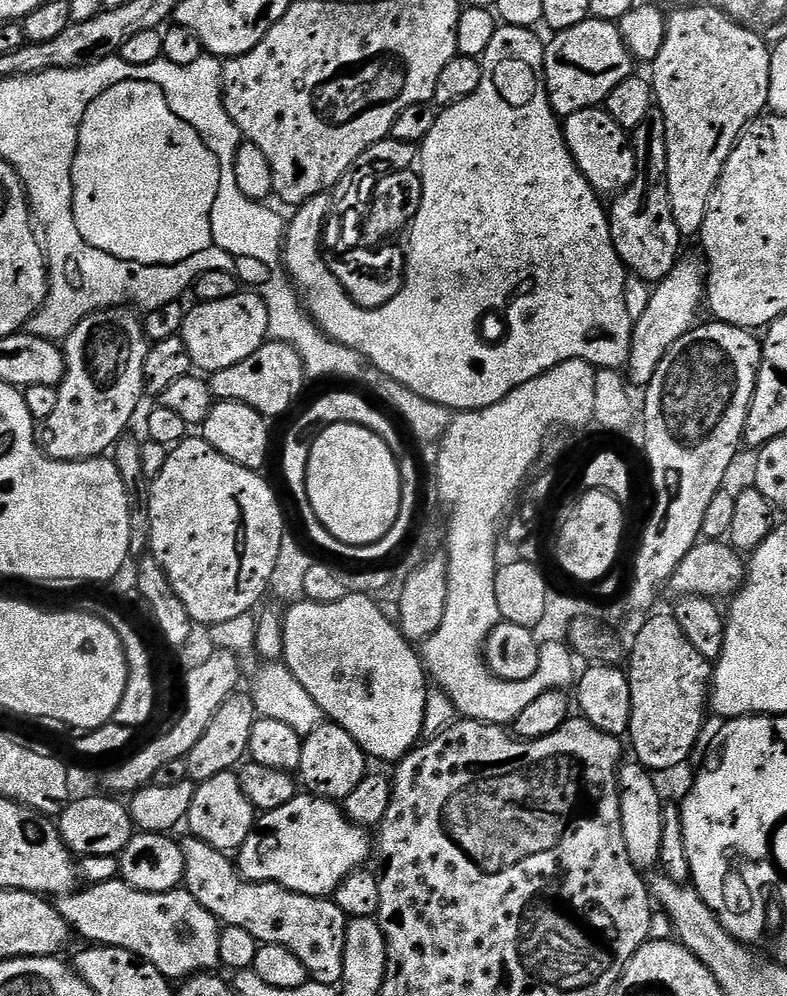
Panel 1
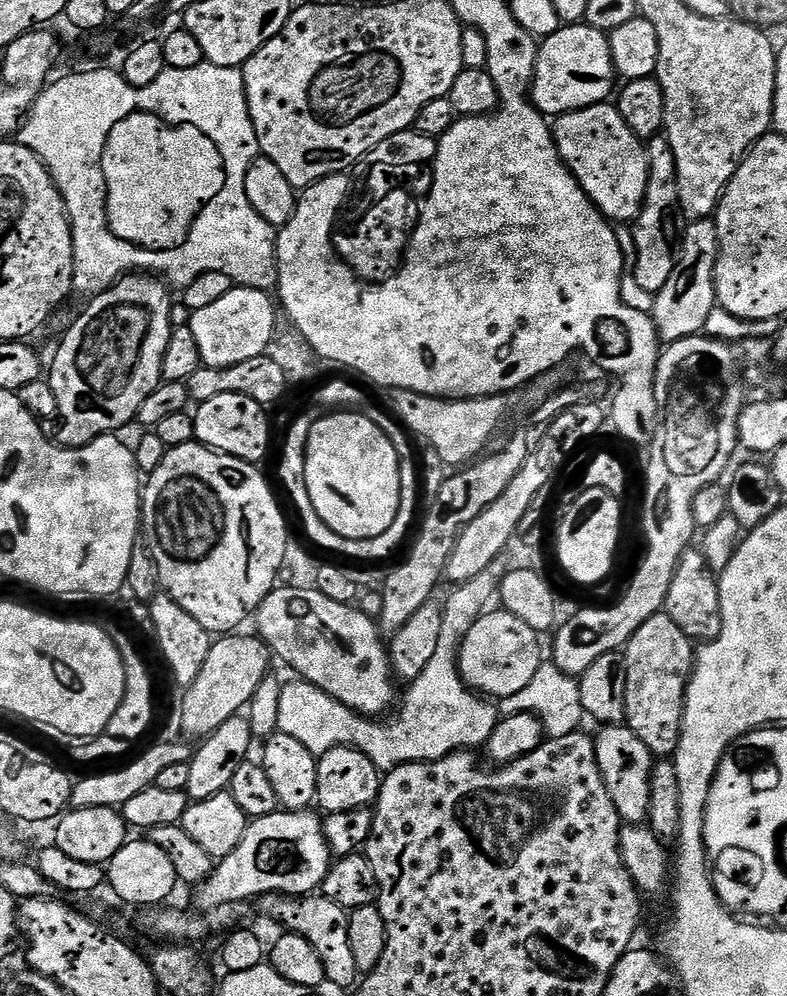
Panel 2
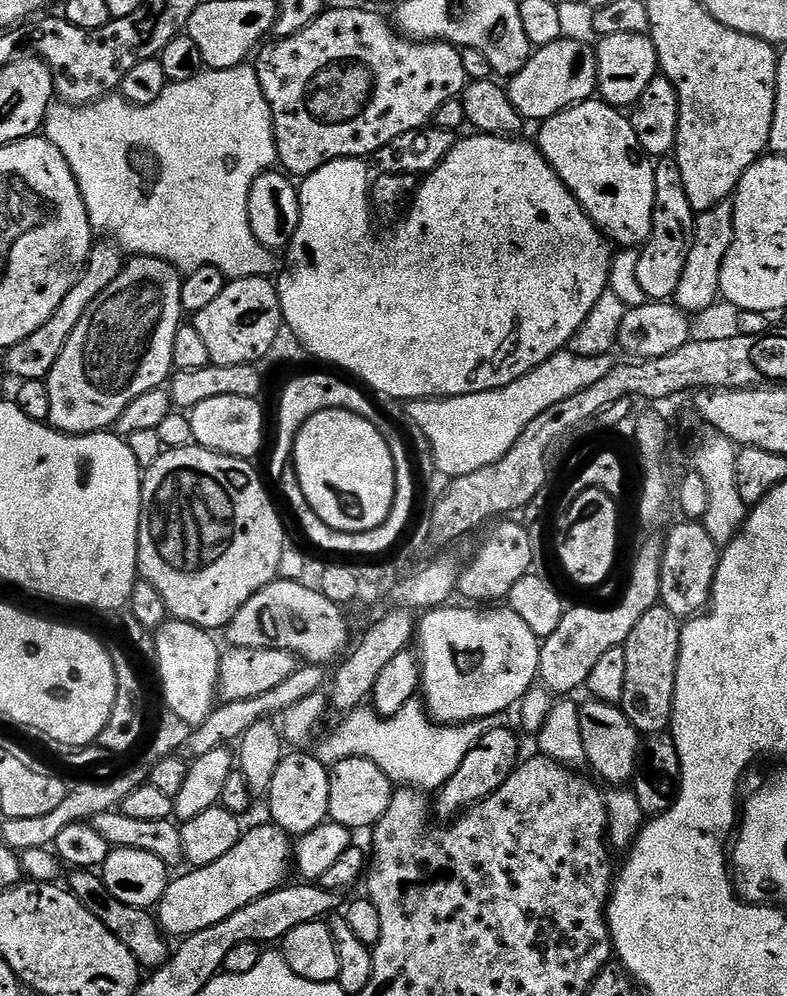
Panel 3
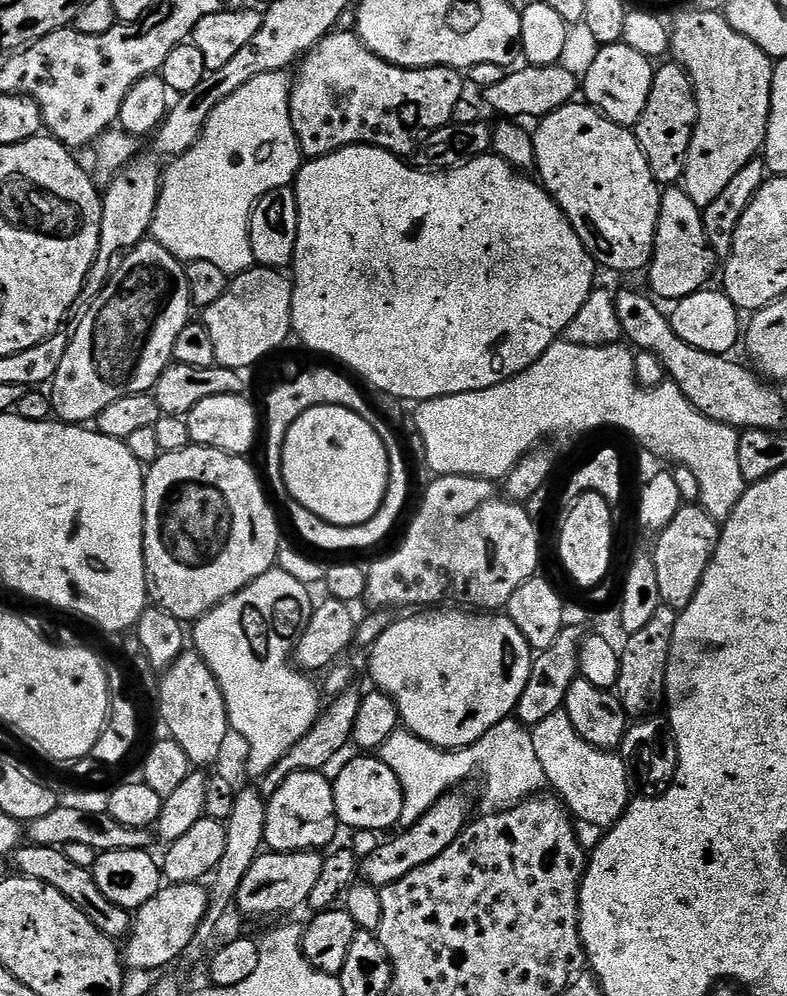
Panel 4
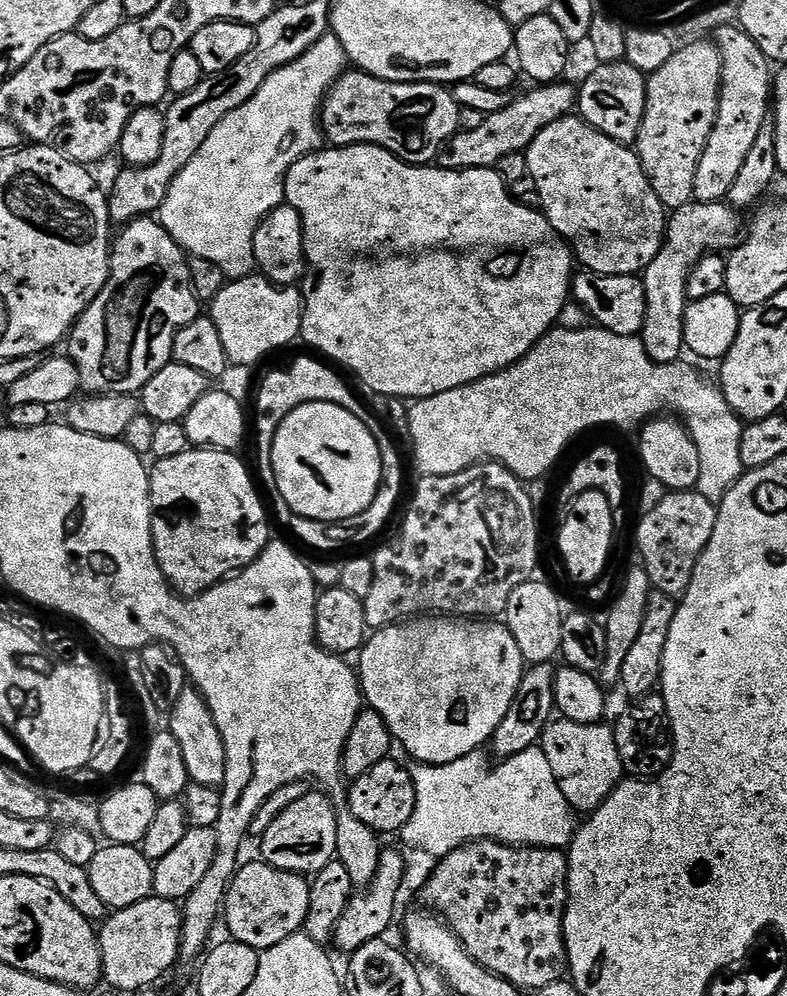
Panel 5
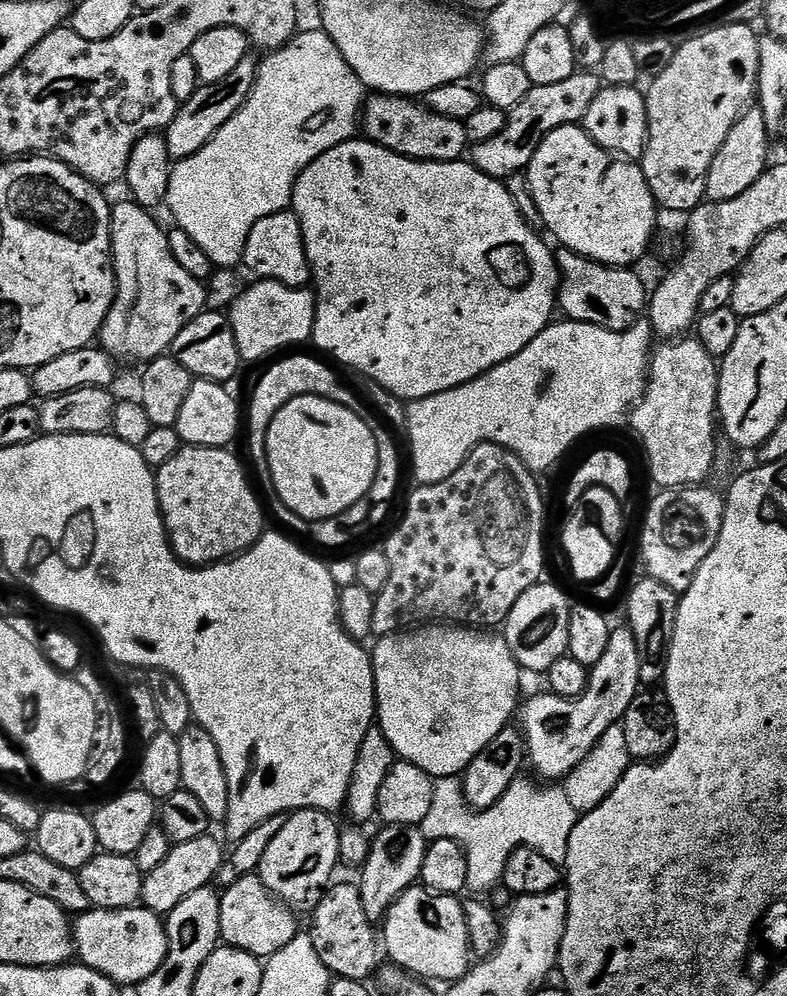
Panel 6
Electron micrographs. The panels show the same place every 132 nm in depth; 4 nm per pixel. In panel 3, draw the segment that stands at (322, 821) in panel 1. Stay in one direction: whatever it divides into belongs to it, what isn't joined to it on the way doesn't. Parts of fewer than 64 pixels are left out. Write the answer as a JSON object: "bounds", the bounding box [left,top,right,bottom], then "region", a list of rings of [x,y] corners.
{"bounds":[158,822,293,938],"region":[[[265,822],[249,832],[247,829],[230,854],[222,854],[222,858],[218,858],[218,862],[210,862],[210,866],[192,868],[185,876],[177,880],[175,877],[169,883],[158,905],[159,927],[169,937],[183,938],[194,935],[198,930],[206,930],[206,926],[222,922],[222,918],[230,918],[234,910],[281,887],[285,883],[284,875],[288,868],[290,872],[293,856],[293,841],[288,833],[275,824]]]}

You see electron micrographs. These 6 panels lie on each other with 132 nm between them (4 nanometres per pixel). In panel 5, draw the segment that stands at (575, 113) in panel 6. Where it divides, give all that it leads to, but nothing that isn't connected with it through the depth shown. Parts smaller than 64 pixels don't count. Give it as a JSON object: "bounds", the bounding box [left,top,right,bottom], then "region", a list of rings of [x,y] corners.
{"bounds":[438,82,578,170],"region":[[[553,82],[543,86],[532,86],[525,96],[509,99],[508,105],[497,112],[489,112],[484,117],[482,126],[465,132],[457,130],[440,147],[438,164],[441,168],[458,170],[464,168],[496,168],[500,159],[507,155],[523,153],[556,120],[563,120],[577,107],[578,92],[575,87]]]}

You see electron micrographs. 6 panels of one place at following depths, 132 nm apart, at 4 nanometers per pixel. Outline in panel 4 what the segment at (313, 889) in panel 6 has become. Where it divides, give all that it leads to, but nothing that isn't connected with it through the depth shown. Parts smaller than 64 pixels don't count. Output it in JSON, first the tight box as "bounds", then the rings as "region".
{"bounds":[264,771,338,852],"region":[[[323,771],[290,774],[290,778],[278,786],[278,794],[266,801],[264,842],[267,851],[314,852],[329,847],[327,844],[336,836],[338,821],[332,780],[324,775]]]}

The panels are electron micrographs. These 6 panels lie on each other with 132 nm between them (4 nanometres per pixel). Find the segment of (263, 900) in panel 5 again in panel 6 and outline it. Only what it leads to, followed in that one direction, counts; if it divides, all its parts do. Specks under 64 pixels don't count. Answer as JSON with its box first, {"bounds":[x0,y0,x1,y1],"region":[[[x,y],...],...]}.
{"bounds":[219,875,298,958],"region":[[[259,875],[240,876],[233,884],[227,885],[223,891],[219,893],[219,927],[221,941],[223,941],[227,947],[249,952],[249,954],[257,958],[267,958],[274,955],[282,946],[289,944],[298,934],[298,928],[296,928],[297,913],[289,908],[284,901],[277,900],[276,897],[269,892],[268,887],[261,882]]]}

